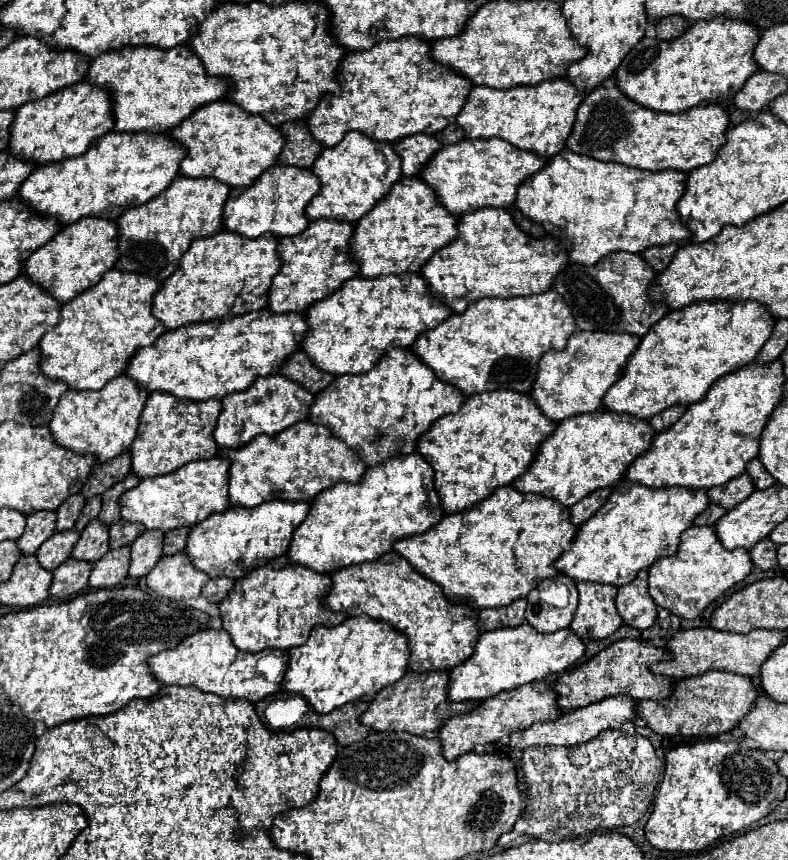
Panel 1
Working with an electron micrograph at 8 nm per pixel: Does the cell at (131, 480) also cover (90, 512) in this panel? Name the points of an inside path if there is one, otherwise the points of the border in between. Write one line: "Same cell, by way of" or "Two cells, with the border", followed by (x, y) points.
Two cells, with the border (97, 519), (102, 507), (101, 495)

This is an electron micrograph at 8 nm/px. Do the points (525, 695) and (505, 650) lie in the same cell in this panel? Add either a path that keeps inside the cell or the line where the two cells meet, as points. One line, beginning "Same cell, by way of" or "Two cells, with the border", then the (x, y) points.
Two cells, with the border (479, 703), (492, 699), (492, 696), (497, 696), (500, 692), (509, 692), (524, 684), (548, 680)

